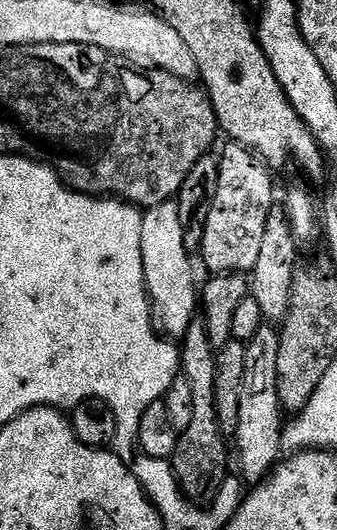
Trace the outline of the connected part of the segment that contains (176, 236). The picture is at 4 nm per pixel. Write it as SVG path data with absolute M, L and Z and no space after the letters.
M175 199L147 209L142 218L144 284L148 287L148 299L154 309L155 319L163 335L168 338L183 338L198 316L198 280L196 284L192 260L193 257L186 250L182 214L178 212Z

